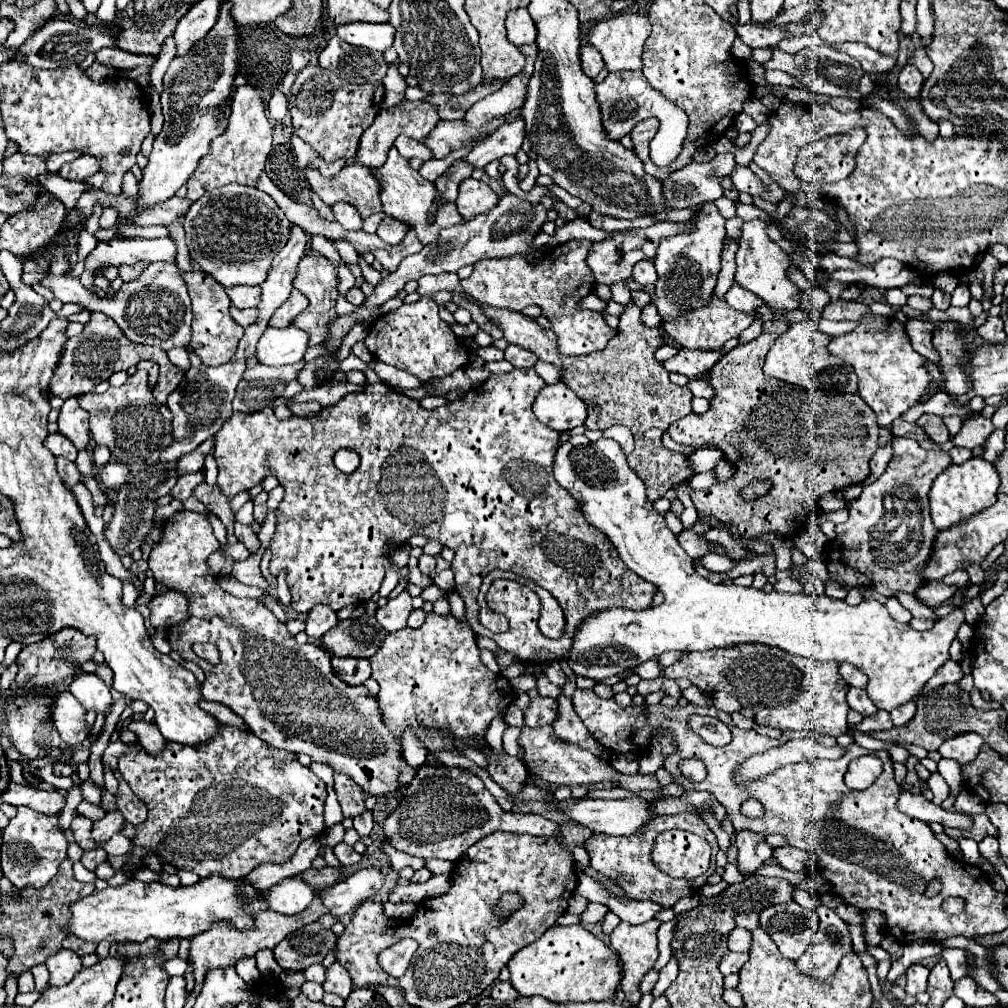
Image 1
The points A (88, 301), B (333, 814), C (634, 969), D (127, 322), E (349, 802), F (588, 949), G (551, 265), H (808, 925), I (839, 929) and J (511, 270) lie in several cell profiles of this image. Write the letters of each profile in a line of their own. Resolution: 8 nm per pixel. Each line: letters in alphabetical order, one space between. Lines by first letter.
A D
B
C
E
F
G J
H
I

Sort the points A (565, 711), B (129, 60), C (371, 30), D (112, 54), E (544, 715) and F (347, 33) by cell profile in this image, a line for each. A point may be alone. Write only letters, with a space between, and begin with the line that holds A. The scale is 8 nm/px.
A
B D
C F
E

